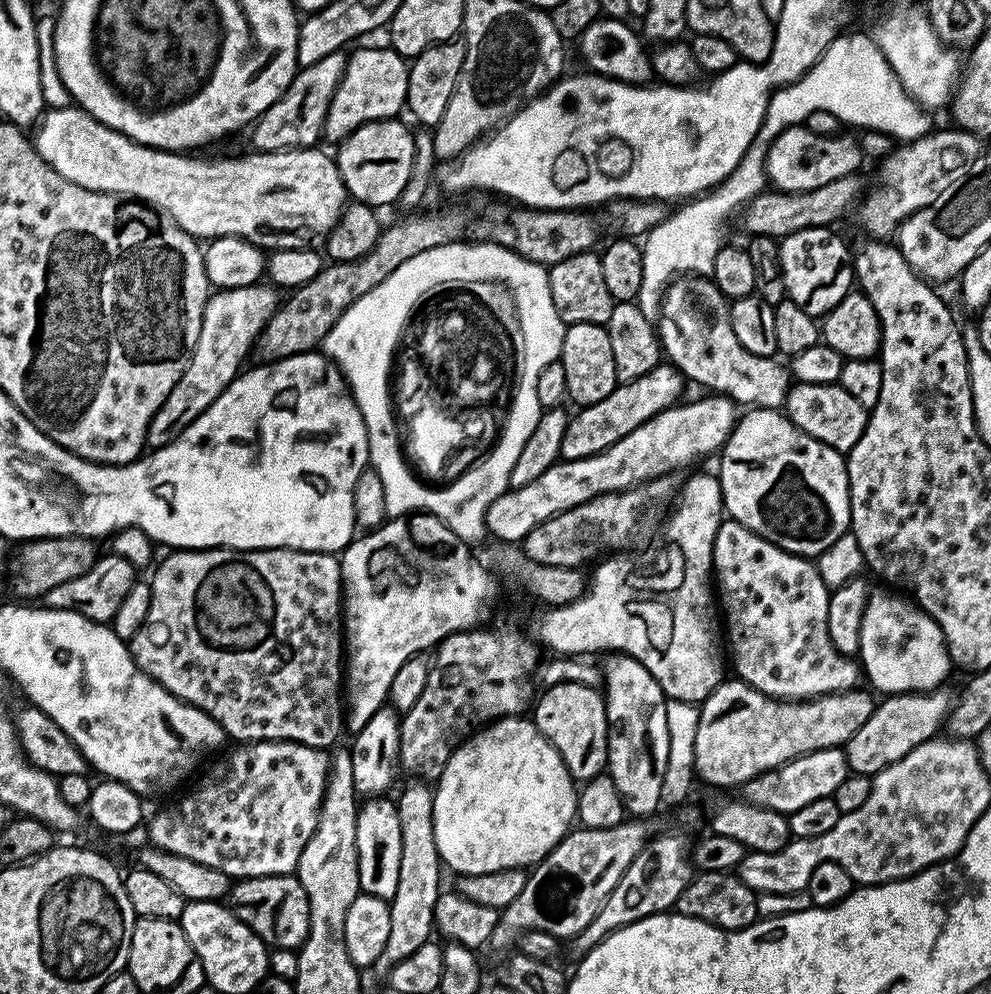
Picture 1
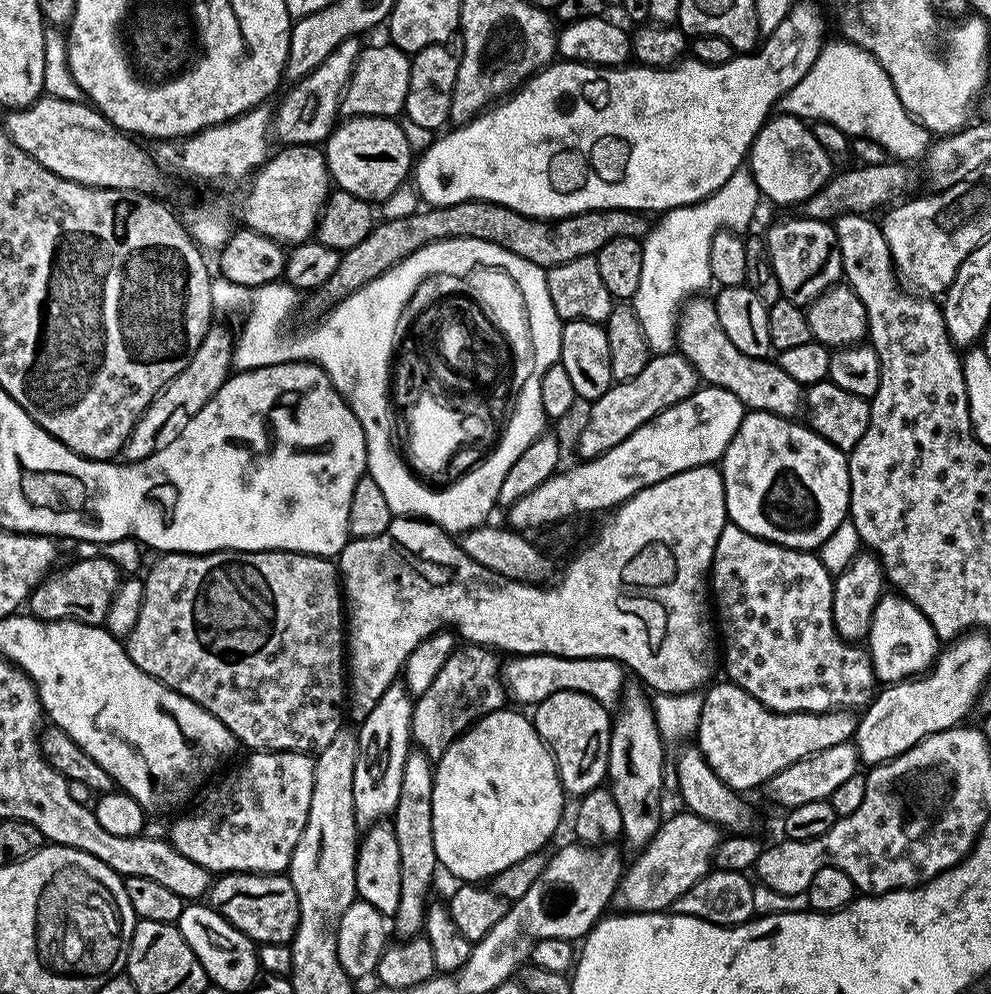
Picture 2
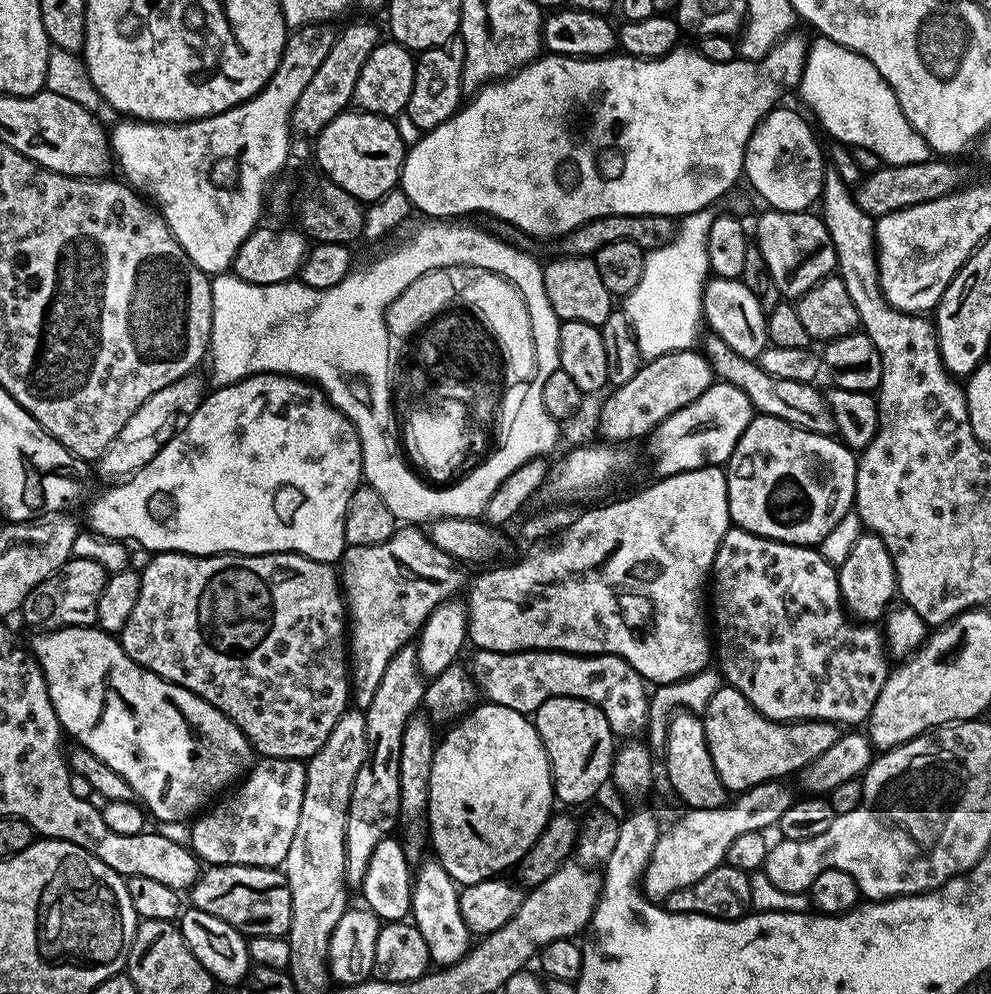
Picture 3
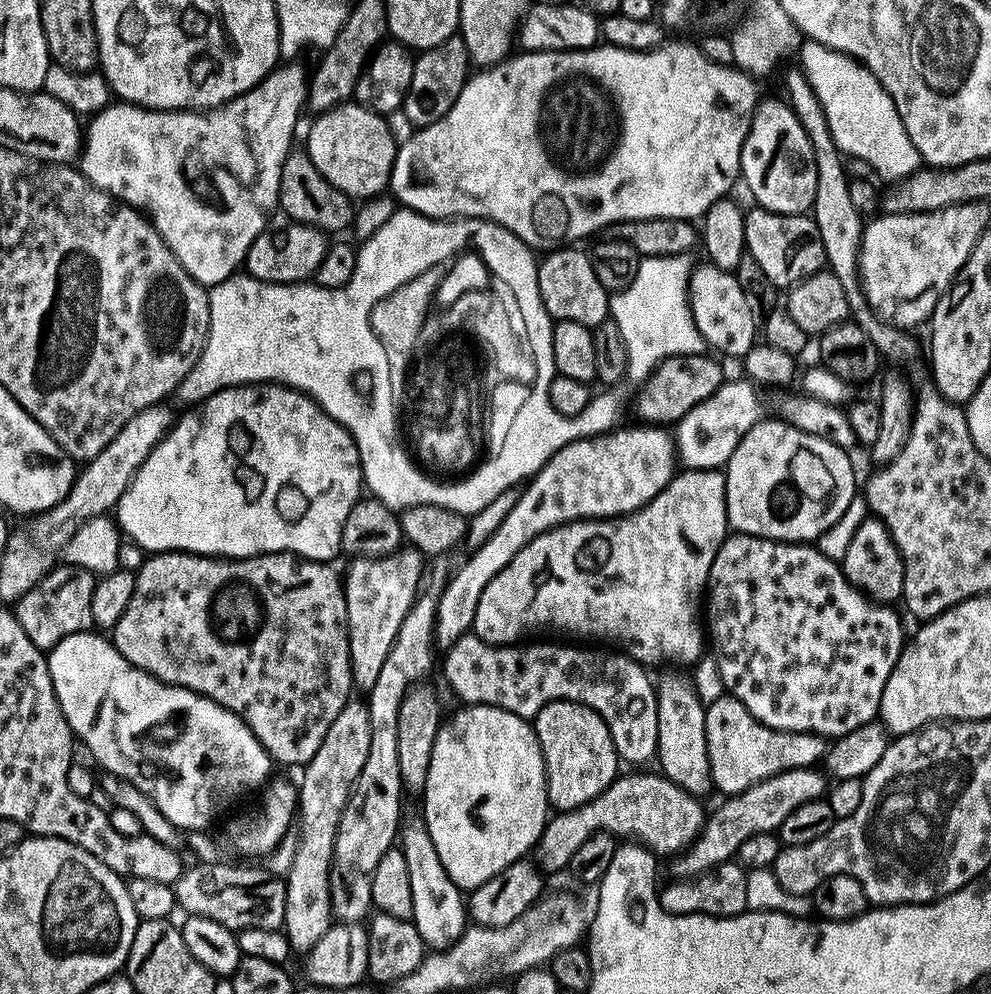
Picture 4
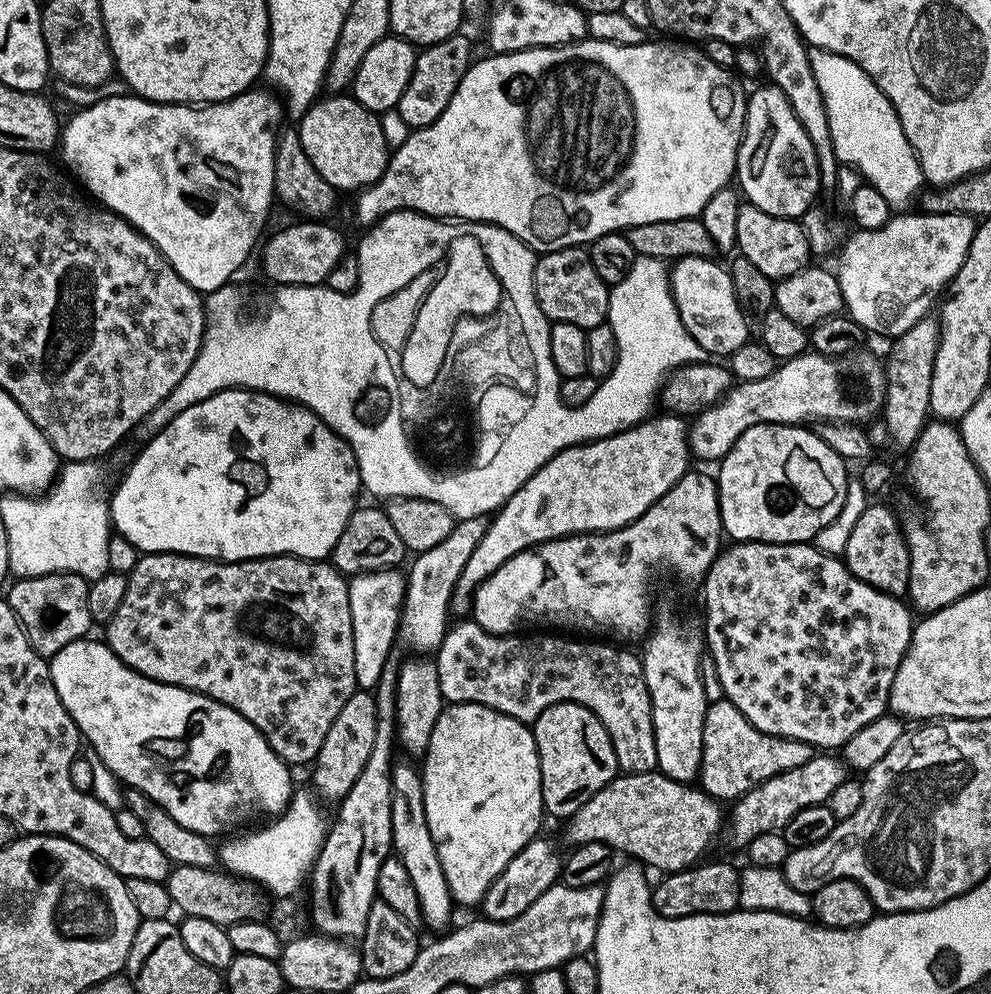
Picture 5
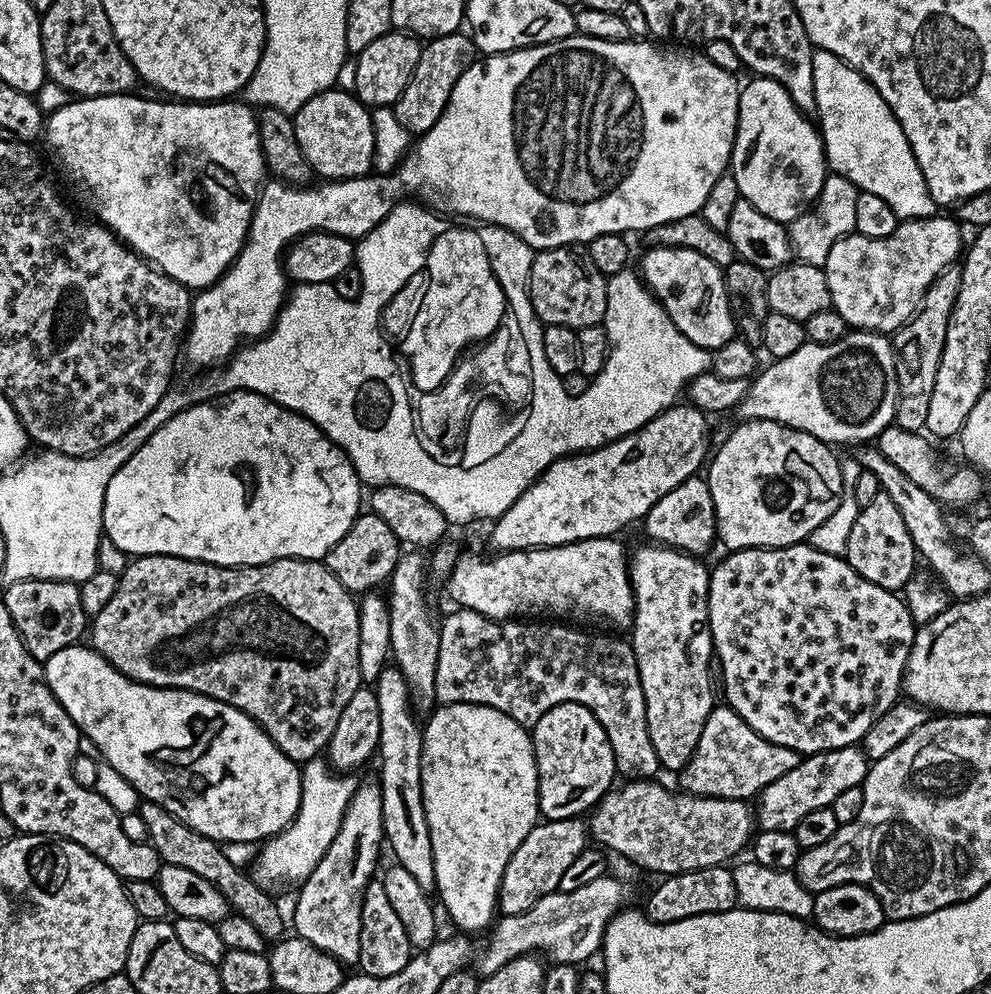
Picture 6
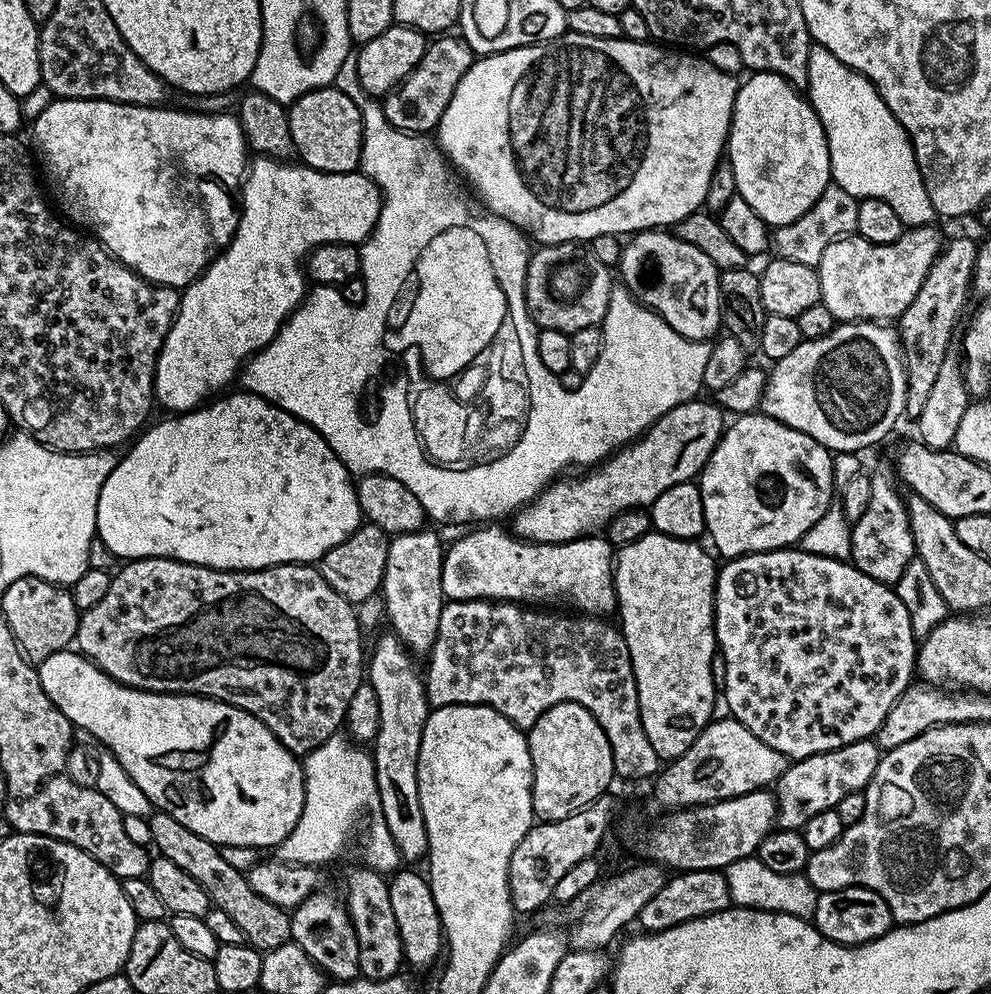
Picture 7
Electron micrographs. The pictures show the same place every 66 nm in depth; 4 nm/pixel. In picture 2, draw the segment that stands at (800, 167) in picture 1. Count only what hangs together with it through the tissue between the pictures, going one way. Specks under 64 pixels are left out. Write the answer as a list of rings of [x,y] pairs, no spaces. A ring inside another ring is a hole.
[[[776,114],[760,127],[760,133],[754,138],[750,153],[750,171],[754,182],[760,187],[761,197],[765,201],[773,200],[776,204],[796,204],[796,206],[800,206],[832,179],[834,163],[827,150],[818,144],[818,139],[814,138],[811,127],[805,121],[796,116]],[[768,136],[780,136],[780,160],[768,160]]]

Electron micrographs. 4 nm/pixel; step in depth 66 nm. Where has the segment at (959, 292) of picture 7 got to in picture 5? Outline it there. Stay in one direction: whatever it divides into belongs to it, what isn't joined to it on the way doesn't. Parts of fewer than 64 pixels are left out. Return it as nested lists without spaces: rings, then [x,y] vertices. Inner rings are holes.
[[[935,315],[922,317],[906,334],[891,341],[892,349],[884,364],[886,394],[882,409],[882,421],[888,431],[889,441],[904,450],[911,449],[922,430],[930,423],[930,382],[934,378],[934,358],[940,345],[940,322]]]

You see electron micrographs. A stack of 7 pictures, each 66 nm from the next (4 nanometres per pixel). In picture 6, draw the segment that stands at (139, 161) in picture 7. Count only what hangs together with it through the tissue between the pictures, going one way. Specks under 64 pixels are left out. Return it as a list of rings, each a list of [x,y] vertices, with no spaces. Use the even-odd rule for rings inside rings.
[[[136,95],[73,99],[47,117],[43,139],[48,139],[48,148],[56,155],[61,170],[74,183],[88,188],[96,199],[99,223],[185,288],[209,288],[235,262],[248,239],[256,197],[266,176],[257,113],[232,98],[219,102],[169,102],[143,100]]]

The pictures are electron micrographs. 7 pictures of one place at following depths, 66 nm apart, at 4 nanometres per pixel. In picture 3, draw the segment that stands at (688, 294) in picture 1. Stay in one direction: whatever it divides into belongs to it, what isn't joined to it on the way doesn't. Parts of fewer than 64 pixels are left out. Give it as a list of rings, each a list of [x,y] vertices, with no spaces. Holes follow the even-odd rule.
[[[708,334],[703,337],[703,340],[702,351],[708,357],[709,363],[712,364],[713,373],[723,383],[741,388],[746,394],[746,398],[750,398],[753,409],[759,415],[782,418],[782,422],[790,422],[802,430],[823,436],[832,436],[836,432],[832,409],[825,400],[825,393],[821,390],[819,392],[815,383],[790,382],[790,378],[779,380],[766,374],[757,361],[747,360],[734,354],[734,350],[730,350],[730,346],[726,346],[726,342],[722,342],[722,338]]]

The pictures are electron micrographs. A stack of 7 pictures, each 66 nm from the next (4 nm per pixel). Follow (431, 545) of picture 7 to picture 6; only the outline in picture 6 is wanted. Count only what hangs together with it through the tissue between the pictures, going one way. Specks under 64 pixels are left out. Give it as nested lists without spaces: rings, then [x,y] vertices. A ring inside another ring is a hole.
[[[408,550],[401,555],[400,561],[396,563],[392,571],[390,581],[392,593],[388,596],[388,617],[386,617],[386,623],[390,630],[390,642],[392,643],[391,659],[394,661],[395,667],[404,673],[408,683],[408,695],[412,698],[412,707],[420,714],[431,713],[438,704],[436,675],[438,674],[438,642],[440,641],[440,625],[437,617],[432,617],[432,612],[428,609],[428,600],[424,597],[424,572],[426,576],[426,556],[423,551]]]

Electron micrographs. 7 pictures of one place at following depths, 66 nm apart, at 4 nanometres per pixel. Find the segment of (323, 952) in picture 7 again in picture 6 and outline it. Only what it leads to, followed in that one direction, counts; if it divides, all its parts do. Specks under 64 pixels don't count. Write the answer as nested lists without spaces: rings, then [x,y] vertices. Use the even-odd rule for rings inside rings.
[[[375,779],[357,783],[344,811],[334,842],[322,854],[322,862],[299,885],[296,909],[290,912],[290,924],[295,935],[310,942],[318,950],[330,954],[345,966],[360,962],[362,938],[362,902],[366,886],[377,875],[376,863],[380,860],[380,844],[385,843],[382,822],[382,790]]]

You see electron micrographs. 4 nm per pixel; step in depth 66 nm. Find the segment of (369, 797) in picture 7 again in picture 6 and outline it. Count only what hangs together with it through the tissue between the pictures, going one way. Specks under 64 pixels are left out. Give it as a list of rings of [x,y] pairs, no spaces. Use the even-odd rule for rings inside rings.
[[[327,759],[307,761],[300,774],[300,805],[296,817],[271,840],[263,841],[261,848],[264,849],[256,856],[255,879],[264,886],[271,885],[271,880],[293,886],[304,881],[314,870],[314,866],[322,862],[322,854],[326,854],[330,842],[334,842],[334,834],[338,834],[338,826],[357,783],[355,775],[333,774]]]

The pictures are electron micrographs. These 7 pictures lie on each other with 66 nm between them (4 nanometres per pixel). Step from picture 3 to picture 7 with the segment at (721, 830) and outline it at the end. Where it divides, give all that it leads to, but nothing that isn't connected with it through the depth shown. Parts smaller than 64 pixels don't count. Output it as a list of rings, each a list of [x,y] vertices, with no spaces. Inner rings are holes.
[[[869,738],[789,763],[774,785],[776,824],[781,829],[803,829],[814,814],[835,808],[846,794],[863,792],[874,778],[874,770],[878,770],[881,755],[882,749],[876,745],[875,739]]]

